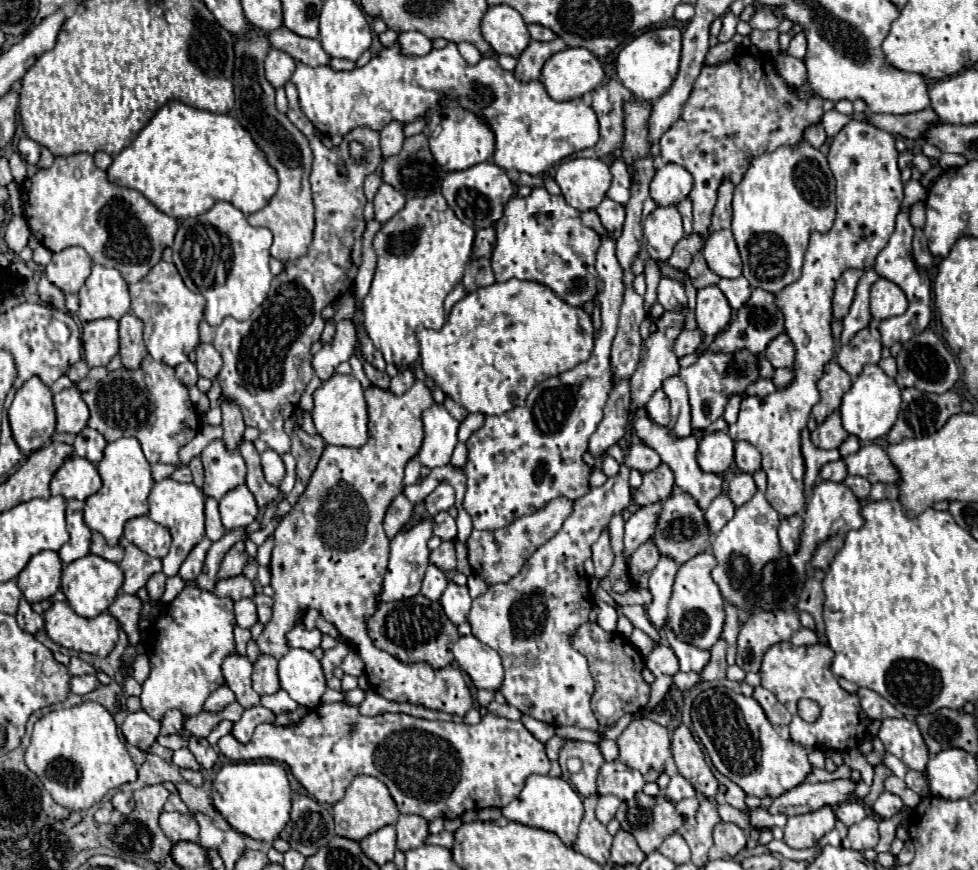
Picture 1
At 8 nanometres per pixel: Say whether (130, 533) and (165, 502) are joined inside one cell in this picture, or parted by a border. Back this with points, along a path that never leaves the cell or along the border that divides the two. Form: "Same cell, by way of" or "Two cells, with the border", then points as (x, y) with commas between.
Two cells, with the border (148, 515), (154, 522), (166, 526), (172, 535), (170, 551), (162, 559)

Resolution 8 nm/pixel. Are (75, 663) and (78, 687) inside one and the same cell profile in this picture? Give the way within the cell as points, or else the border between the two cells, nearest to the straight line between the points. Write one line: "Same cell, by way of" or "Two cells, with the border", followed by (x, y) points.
Two cells, with the border (73, 677), (97, 673)

